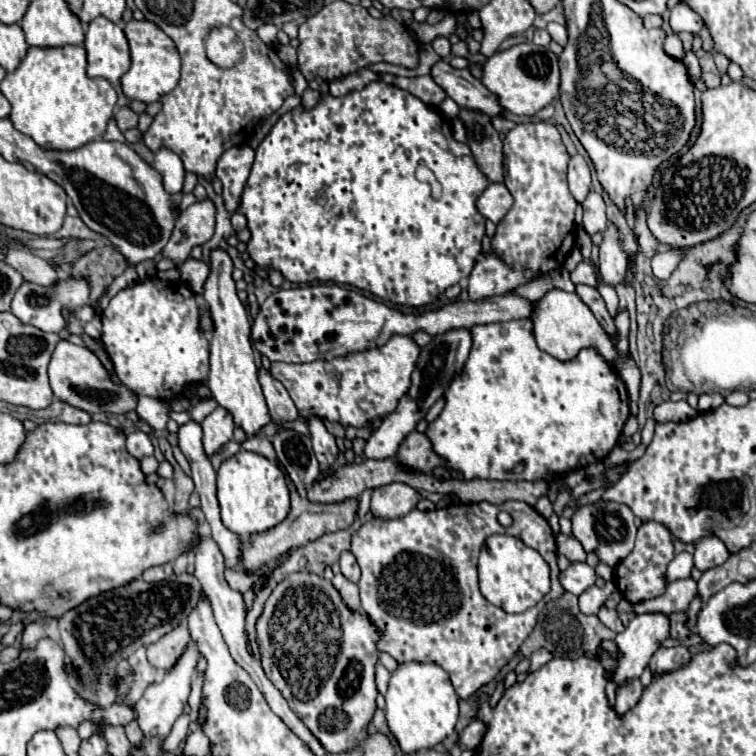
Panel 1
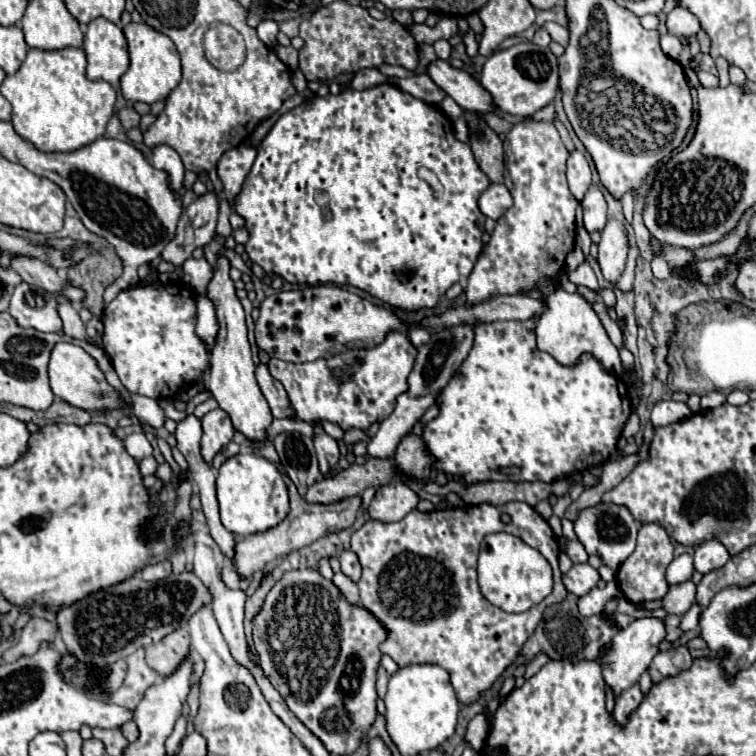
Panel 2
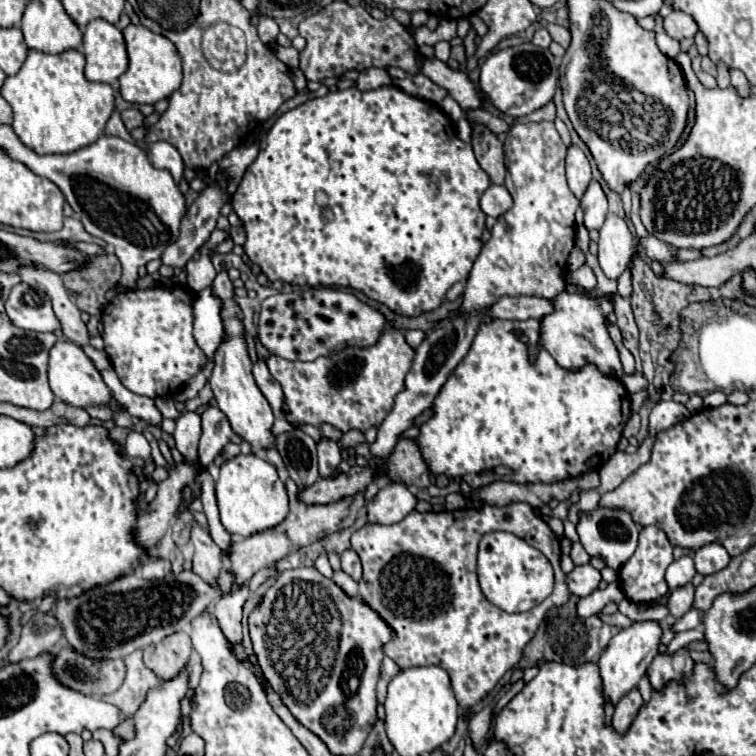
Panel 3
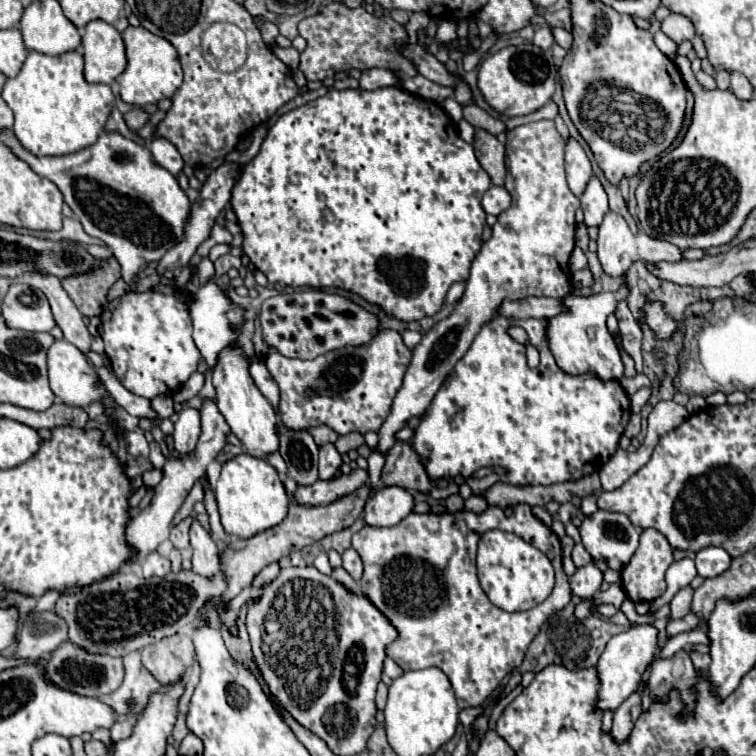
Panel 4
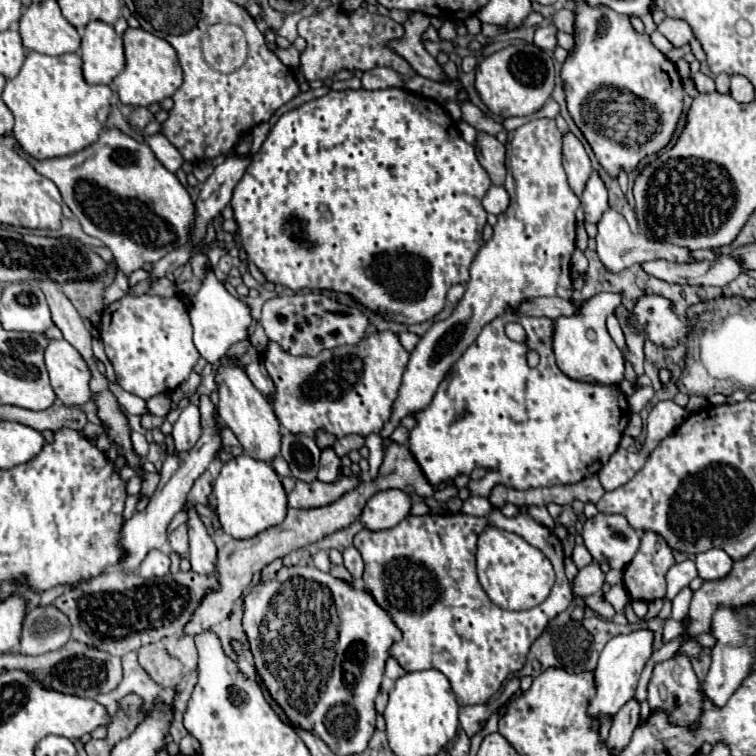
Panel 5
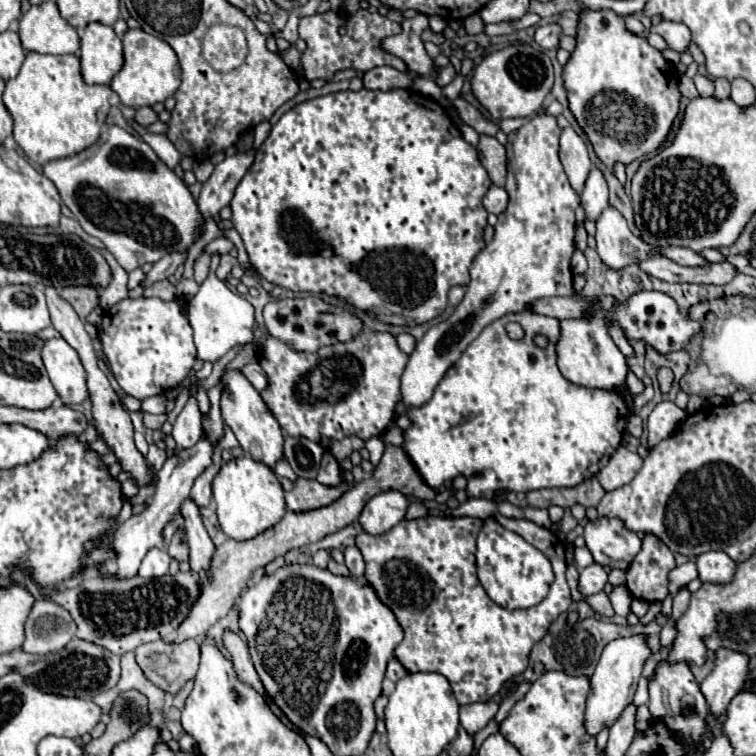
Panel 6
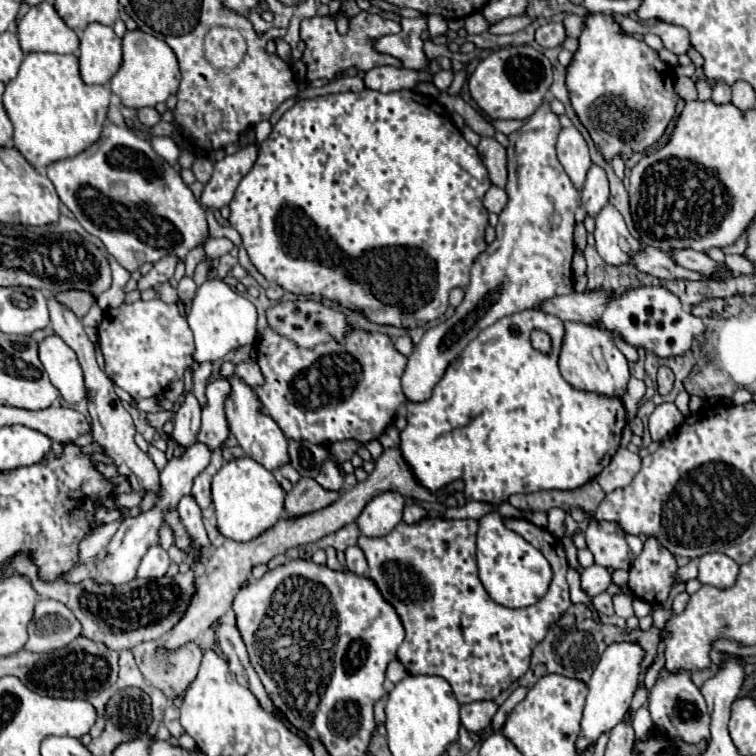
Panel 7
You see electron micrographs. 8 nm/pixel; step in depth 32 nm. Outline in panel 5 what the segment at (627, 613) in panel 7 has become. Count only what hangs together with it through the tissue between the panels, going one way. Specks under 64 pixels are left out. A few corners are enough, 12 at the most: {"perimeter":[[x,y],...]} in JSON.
{"perimeter":[[622,584],[602,594],[606,602],[624,612],[630,600]]}

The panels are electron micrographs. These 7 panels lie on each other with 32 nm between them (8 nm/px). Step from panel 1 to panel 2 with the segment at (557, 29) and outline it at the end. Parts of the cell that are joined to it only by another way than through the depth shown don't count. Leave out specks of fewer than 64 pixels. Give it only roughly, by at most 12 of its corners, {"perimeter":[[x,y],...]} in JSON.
{"perimeter":[[556,22],[544,28],[560,46],[568,44],[568,30]]}

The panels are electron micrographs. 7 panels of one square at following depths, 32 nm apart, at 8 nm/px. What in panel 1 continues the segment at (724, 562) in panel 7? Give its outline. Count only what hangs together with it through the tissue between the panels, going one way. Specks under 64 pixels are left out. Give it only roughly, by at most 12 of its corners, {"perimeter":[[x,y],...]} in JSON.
{"perimeter":[[718,536],[696,542],[694,566],[704,572],[724,564],[728,550]]}

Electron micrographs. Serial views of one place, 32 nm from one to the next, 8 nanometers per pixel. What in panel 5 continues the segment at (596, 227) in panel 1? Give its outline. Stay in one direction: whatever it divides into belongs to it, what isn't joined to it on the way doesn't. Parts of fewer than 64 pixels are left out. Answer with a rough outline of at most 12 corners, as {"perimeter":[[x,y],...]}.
{"perimeter":[[598,172],[580,196],[586,222],[598,224],[608,210],[608,192]]}

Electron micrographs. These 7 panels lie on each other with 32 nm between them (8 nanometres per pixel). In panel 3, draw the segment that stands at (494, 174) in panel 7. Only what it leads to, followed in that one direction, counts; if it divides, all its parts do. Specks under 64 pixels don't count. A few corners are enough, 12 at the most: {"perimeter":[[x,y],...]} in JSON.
{"perimeter":[[472,124],[472,148],[494,184],[504,184],[504,148],[484,124]]}

